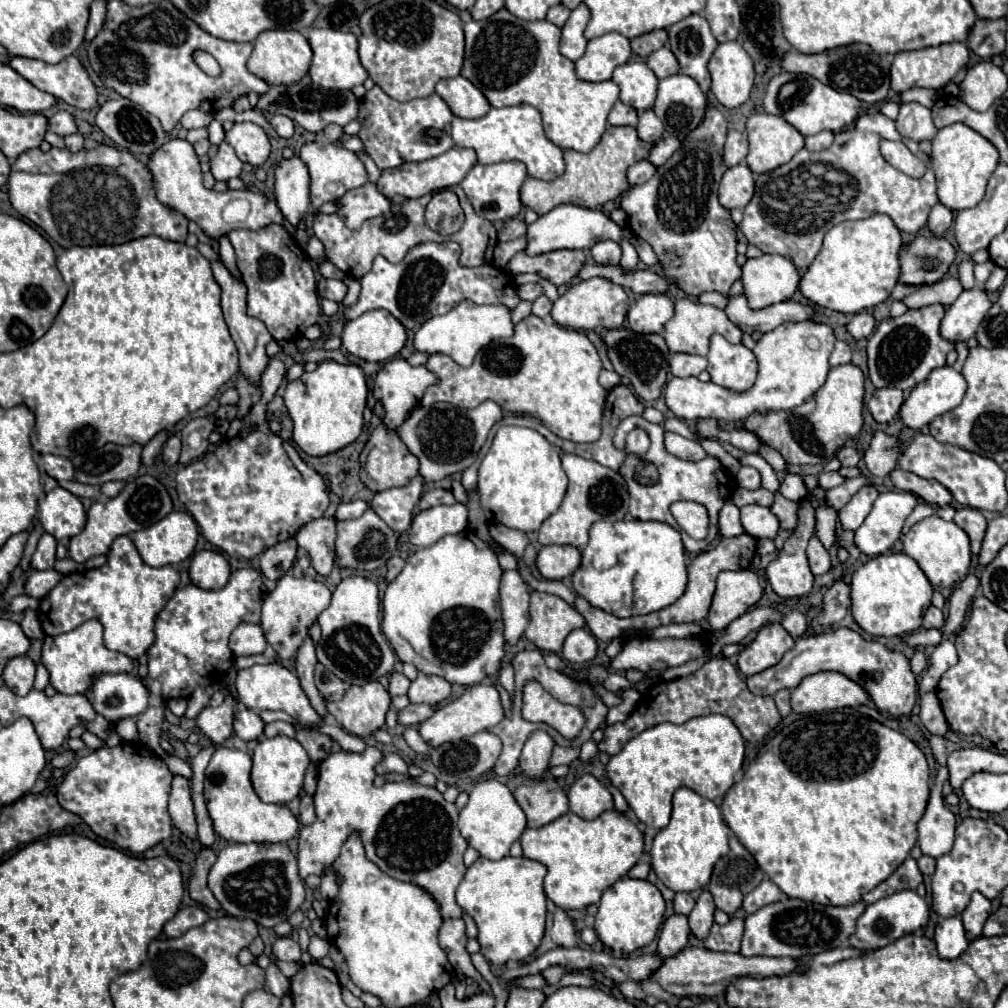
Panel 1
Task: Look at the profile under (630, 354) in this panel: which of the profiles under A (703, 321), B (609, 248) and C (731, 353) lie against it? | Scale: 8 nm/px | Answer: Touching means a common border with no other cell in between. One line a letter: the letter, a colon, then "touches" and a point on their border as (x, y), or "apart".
A: touches (665, 343)
B: apart
C: apart

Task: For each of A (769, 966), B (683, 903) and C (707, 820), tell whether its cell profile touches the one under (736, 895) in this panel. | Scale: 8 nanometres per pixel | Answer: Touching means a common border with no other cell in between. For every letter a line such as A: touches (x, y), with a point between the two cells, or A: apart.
A: apart
B: apart
C: touches (718, 860)

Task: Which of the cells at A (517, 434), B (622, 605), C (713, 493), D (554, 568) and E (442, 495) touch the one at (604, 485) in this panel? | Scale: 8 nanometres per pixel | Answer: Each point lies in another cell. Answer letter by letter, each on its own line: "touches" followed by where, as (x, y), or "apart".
A: touches (564, 494)
B: touches (595, 522)
C: touches (627, 490)
D: touches (562, 544)
E: apart

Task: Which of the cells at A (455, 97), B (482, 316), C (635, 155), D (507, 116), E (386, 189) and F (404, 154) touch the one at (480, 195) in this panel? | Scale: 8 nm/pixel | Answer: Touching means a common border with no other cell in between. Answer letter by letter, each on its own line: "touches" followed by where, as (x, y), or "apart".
A: apart
B: apart
C: touches (519, 191)
D: touches (507, 160)
E: touches (467, 172)
F: apart

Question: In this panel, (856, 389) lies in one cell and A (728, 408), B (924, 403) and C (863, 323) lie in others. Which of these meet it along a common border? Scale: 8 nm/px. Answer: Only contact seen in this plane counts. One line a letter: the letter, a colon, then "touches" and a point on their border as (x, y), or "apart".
A: touches (792, 406)
B: apart
C: apart

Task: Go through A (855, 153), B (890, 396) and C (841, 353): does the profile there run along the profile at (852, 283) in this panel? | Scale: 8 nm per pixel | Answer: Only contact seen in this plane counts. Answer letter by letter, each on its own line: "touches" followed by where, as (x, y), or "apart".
A: touches (848, 220)
B: apart
C: apart

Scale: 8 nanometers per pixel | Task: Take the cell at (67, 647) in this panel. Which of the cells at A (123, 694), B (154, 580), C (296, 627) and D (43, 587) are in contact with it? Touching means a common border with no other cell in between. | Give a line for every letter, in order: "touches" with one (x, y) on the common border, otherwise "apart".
A: touches (104, 674)
B: touches (102, 636)
C: apart
D: apart

